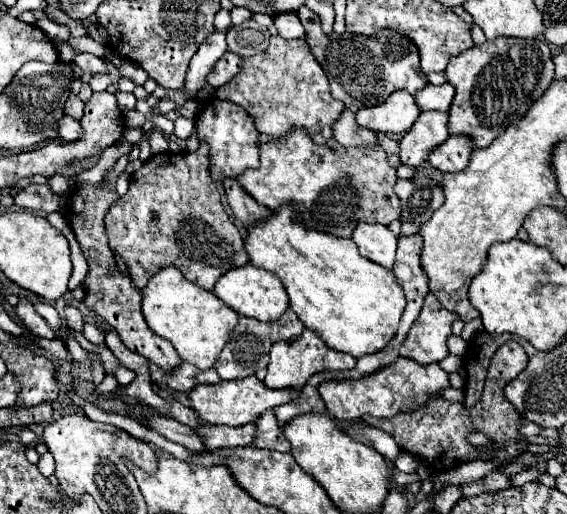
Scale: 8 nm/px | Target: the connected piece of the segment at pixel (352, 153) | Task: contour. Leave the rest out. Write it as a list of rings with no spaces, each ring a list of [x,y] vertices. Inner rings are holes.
[[[293,128],[283,138],[261,144],[259,152],[261,152],[261,166],[257,170],[245,170],[237,178],[239,184],[259,204],[265,204],[271,210],[275,210],[283,202],[297,204],[307,228],[329,232],[339,238],[351,238],[357,224],[379,222],[389,226],[393,220],[401,216],[401,202],[393,192],[393,186],[397,182],[397,170],[389,164],[385,150],[379,144],[373,148],[345,148],[337,144],[337,140],[329,138],[327,144],[319,146],[311,142],[311,136],[303,128]]]

